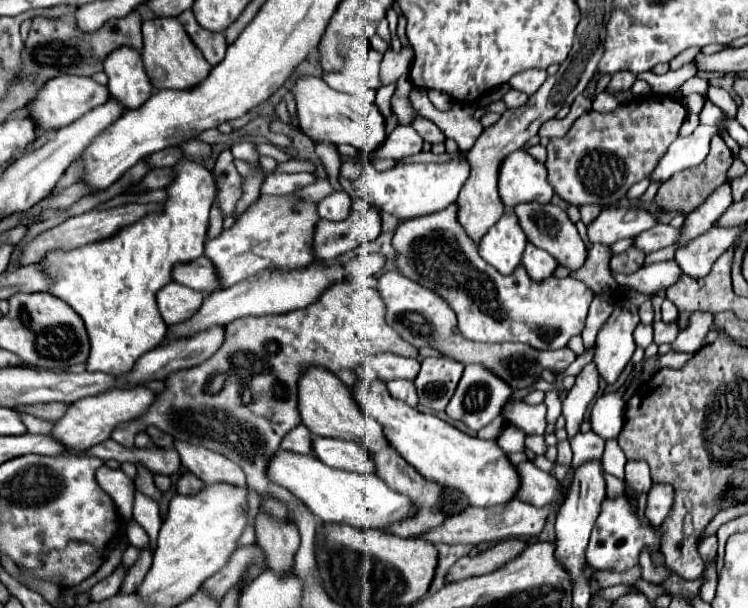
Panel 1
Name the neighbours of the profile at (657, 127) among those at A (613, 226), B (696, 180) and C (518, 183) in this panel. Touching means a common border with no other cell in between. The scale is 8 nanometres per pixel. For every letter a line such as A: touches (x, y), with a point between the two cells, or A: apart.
A: touches (612, 206)
B: apart
C: touches (548, 178)

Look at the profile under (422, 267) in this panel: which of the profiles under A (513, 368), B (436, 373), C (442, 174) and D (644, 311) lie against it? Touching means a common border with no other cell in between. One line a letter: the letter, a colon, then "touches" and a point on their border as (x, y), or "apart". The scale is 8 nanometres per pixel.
A: touches (457, 319)
B: apart
C: touches (428, 213)
D: apart

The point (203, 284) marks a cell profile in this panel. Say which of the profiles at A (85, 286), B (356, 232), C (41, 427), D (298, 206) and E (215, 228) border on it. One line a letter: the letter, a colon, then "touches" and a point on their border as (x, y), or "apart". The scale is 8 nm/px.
A: touches (182, 263)
B: apart
C: apart
D: touches (215, 268)
E: apart

